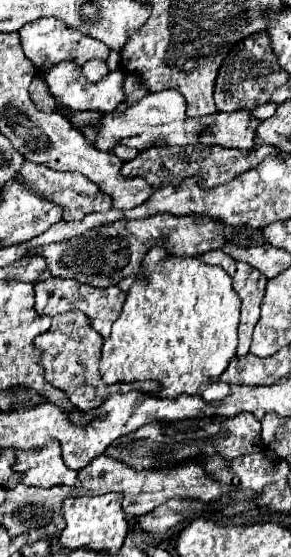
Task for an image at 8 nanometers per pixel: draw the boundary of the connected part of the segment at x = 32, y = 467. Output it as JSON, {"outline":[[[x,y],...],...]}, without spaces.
{"outline":[[[50,440],[36,450],[18,450],[18,464],[26,464],[22,472],[22,484],[50,488],[56,484],[78,486],[78,474],[62,462],[58,440]]]}

